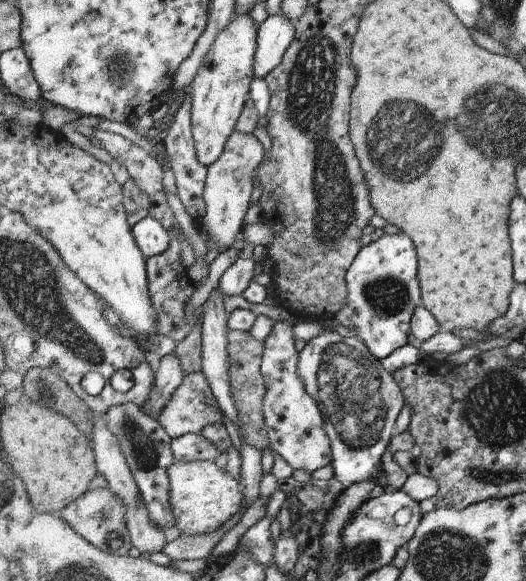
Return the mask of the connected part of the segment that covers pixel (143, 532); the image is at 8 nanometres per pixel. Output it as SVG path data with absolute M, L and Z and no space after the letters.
M96 414L94 419L96 420L96 433L94 434L93 445L96 450L99 474L107 477L112 491L118 494L126 504L126 517L134 546L136 546L141 553L145 552L145 554L147 554L147 552L150 554L153 554L153 552L163 553L169 544L167 542L167 534L165 534L165 529L162 529L152 517L152 512L149 510L147 501L133 474L127 455L123 452L120 438L109 428L106 416Z

